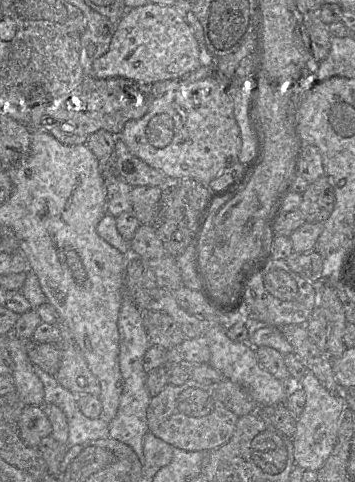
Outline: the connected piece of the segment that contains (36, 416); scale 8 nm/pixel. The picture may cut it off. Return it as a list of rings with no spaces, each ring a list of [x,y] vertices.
[[[26,406],[20,415],[18,428],[23,443],[33,448],[52,433],[52,425],[43,407]]]

